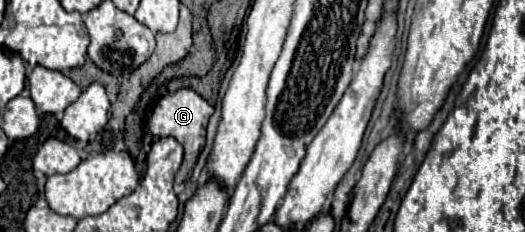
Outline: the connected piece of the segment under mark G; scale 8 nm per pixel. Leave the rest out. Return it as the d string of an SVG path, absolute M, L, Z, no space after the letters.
M180 89L174 95L161 97L152 111L152 117L148 119L148 131L154 137L174 137L178 143L182 143L184 167L180 167L180 173L178 173L180 179L186 179L198 161L198 155L206 143L206 125L212 113L214 113L214 107L206 99L202 99L196 91Z

